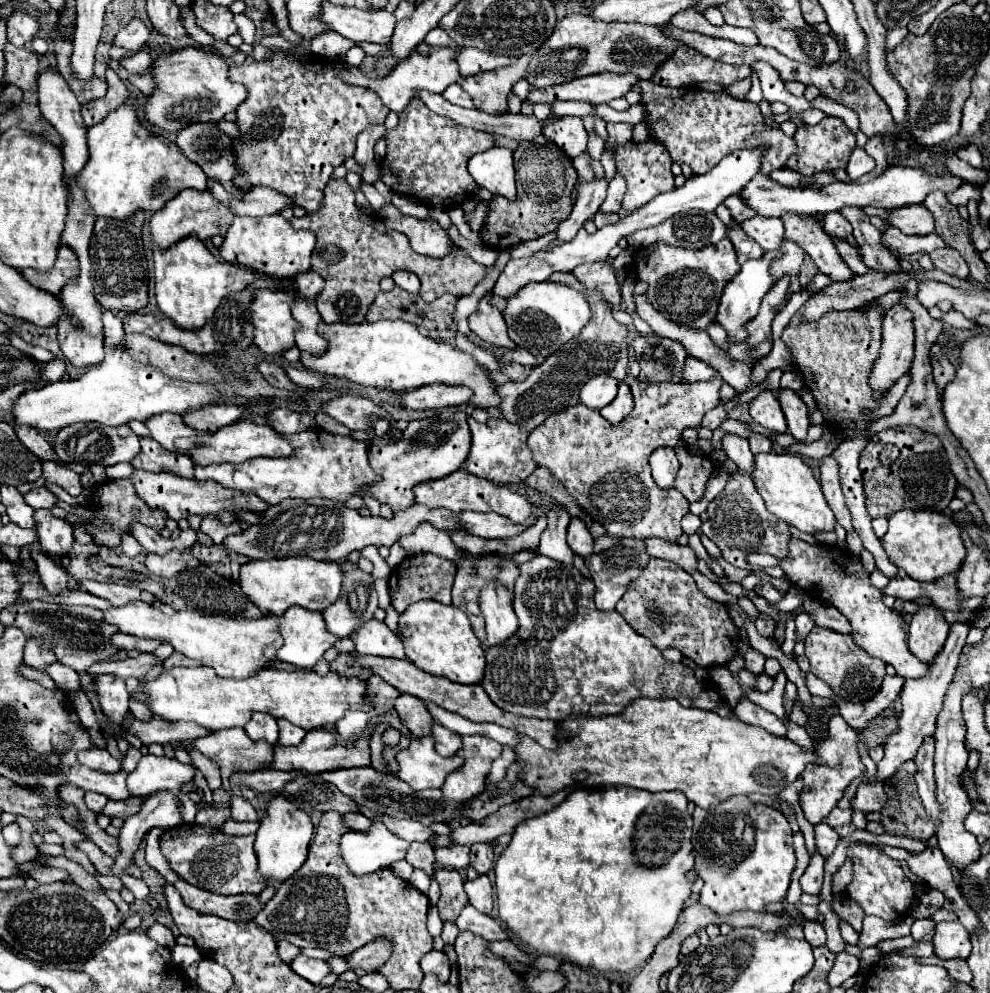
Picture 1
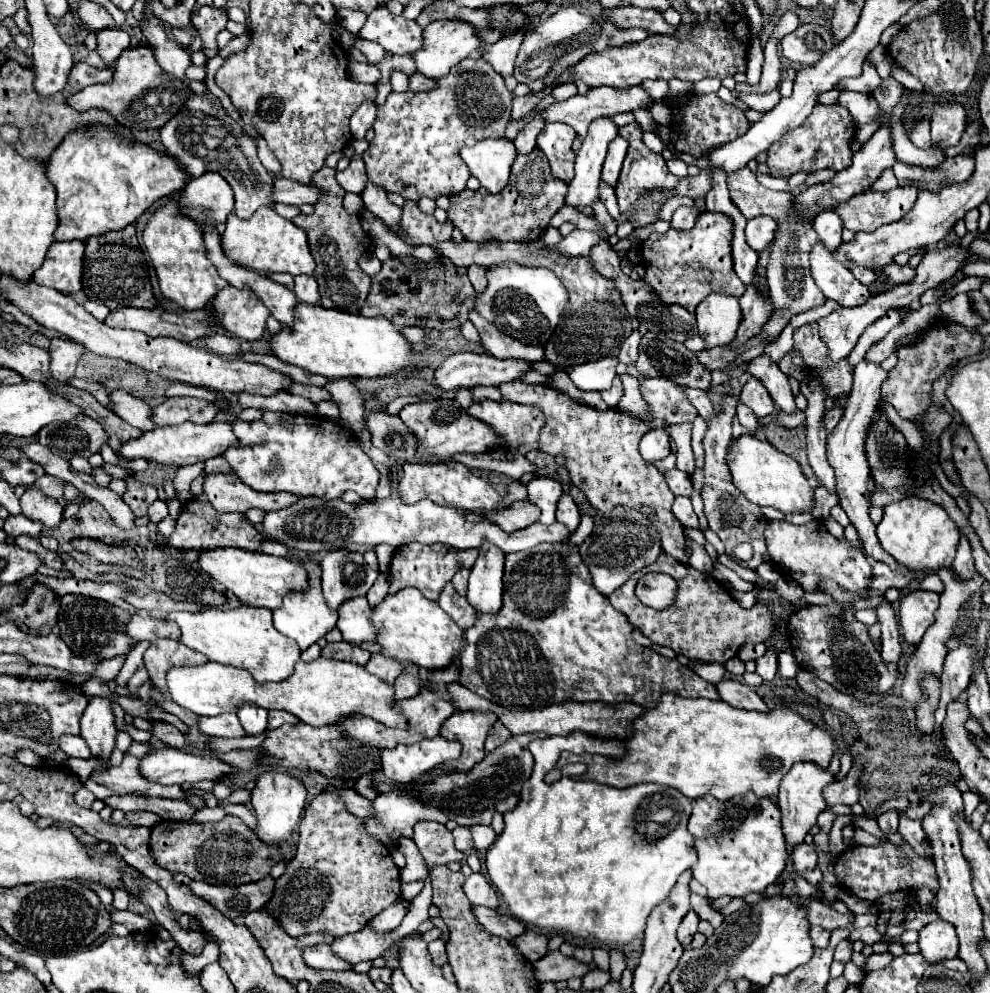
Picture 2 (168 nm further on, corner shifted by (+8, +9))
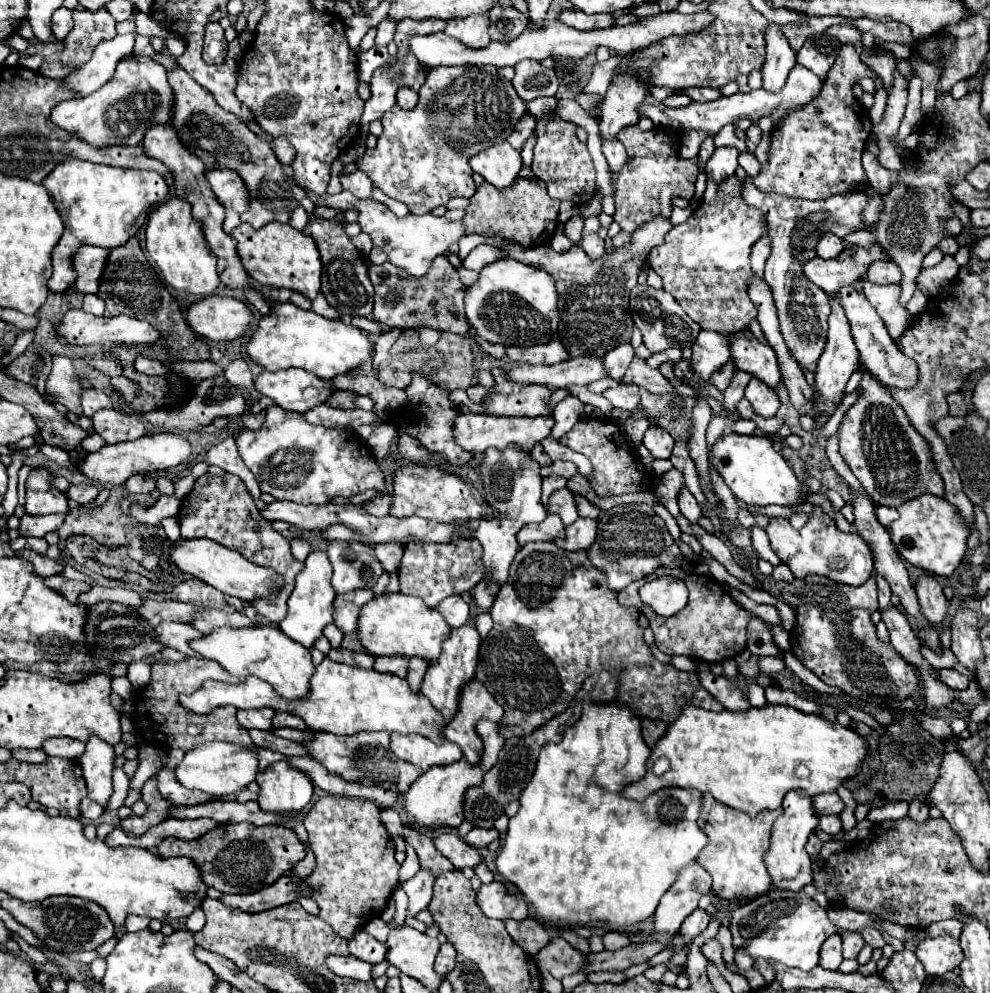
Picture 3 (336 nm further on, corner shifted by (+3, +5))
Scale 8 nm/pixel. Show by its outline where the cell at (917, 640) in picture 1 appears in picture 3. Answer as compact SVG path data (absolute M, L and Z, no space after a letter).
M923 576L915 582L921 614L929 620L929 626L939 626L949 610L949 600L943 594L943 588L933 576Z

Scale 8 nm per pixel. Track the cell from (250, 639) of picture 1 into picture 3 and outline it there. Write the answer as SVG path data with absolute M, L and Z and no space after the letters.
M253 624L247 628L229 628L229 626L213 628L209 634L191 640L189 646L203 658L219 662L231 676L235 678L257 676L269 682L277 694L289 700L307 694L309 678L315 670L315 666L311 664L311 654L305 646L287 638L279 628L263 624Z

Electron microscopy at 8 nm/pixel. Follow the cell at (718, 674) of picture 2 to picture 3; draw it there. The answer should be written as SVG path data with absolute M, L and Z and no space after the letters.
M675 656L673 660L671 660L671 664L675 666L675 668L679 668L679 670L685 670L685 672L699 672L699 668L695 666L695 662L691 660L691 658L681 658L681 656Z

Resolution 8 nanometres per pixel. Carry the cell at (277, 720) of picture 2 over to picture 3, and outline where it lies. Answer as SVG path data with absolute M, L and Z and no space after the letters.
M277 712L273 718L273 728L295 728L295 730L305 730L305 722L293 714L287 712Z

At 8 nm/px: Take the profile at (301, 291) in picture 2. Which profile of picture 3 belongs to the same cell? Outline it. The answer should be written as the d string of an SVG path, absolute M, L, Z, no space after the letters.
M319 292L317 294L317 298L311 302L313 306L311 306L311 310L313 312L317 312L317 314L321 314L321 316L325 316L325 318L337 318L337 310L335 308L331 308L327 302L325 302L325 296Z

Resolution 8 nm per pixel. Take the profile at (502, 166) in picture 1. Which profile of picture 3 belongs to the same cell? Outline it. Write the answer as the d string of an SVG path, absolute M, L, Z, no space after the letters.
M501 142L471 156L469 166L489 184L503 190L515 182L523 162L519 150L515 150L509 142Z

